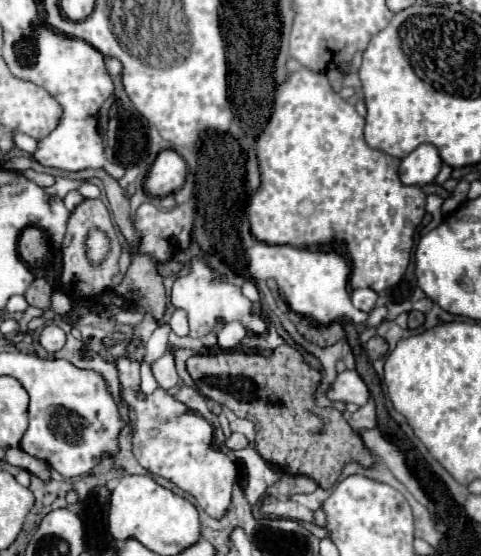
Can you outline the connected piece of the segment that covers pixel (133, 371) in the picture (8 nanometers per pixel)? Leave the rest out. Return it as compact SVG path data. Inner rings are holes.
M118 357L116 369L122 385L122 397L128 405L130 427L134 435L132 451L136 461L152 475L164 477L172 481L176 487L190 493L212 519L226 517L232 505L232 487L238 483L238 467L228 455L224 455L220 449L214 449L212 425L204 417L192 413L184 403L174 399L162 387L140 399L138 361Z

